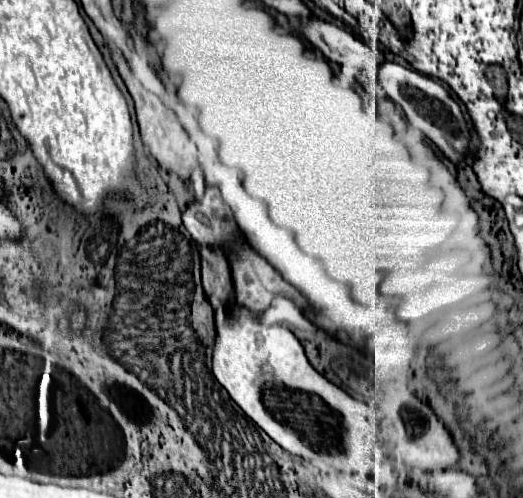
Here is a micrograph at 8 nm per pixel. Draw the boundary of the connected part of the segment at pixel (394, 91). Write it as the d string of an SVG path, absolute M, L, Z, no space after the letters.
M382 63L378 69L378 83L382 85L384 93L404 109L408 123L418 127L454 165L460 165L466 159L468 145L470 145L470 123L466 121L458 101L452 99L446 87L442 87L436 79L422 75L414 69L406 69L398 63Z

